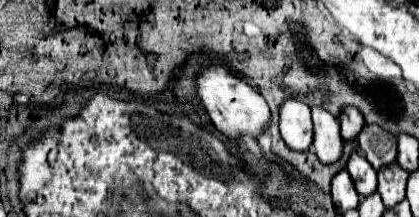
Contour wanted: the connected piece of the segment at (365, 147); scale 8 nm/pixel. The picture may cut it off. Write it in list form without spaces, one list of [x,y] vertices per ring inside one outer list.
[[[365,125],[357,135],[357,143],[373,169],[381,169],[397,161],[397,139],[379,125]]]

